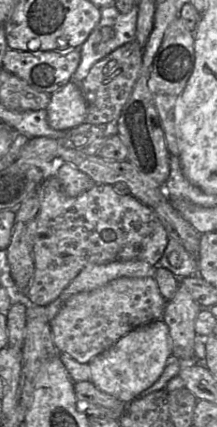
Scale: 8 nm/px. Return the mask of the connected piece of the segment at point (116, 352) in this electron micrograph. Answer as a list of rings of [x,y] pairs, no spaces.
[[[163,319],[141,325],[98,354],[89,362],[92,383],[123,403],[129,403],[151,387],[172,356],[169,327]]]

